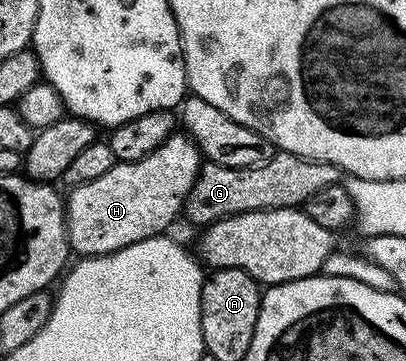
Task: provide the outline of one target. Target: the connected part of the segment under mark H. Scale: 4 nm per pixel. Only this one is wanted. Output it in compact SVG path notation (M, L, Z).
M174 132L166 142L159 144L159 148L155 148L155 152L151 152L151 156L143 156L143 160L134 162L118 162L111 172L103 172L99 180L72 187L65 202L65 226L69 229L70 251L77 256L110 254L136 242L164 235L168 231L165 229L176 218L182 217L185 201L202 165L203 155L197 143L188 133Z

